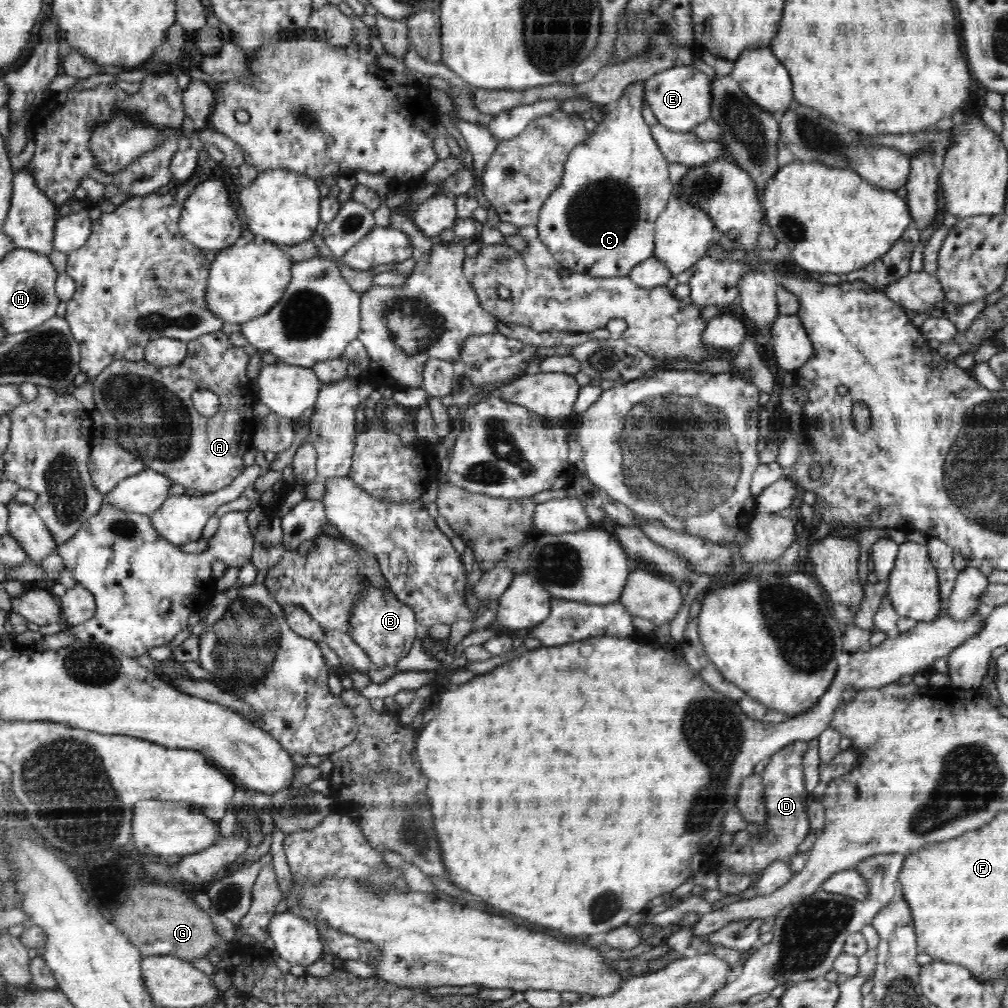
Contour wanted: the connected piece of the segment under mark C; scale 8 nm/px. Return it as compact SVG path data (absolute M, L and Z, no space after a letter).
M636 79L624 89L622 96L588 138L569 152L558 188L548 196L540 209L535 224L539 239L563 268L594 277L628 277L637 263L653 256L655 220L666 208L673 184L668 178L669 162L644 120L644 104L644 81Z

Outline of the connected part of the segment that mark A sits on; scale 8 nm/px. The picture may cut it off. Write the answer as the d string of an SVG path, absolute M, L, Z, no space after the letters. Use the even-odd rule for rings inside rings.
M224 332L205 334L188 342L188 346L186 358L178 365L156 367L144 359L137 362L124 358L115 361L94 380L94 401L95 409L104 420L106 439L118 441L126 451L140 457L145 469L160 472L173 483L206 495L234 484L247 468L244 466L244 454L254 447L254 431L261 418L253 414L253 409L260 399L248 380L250 356L242 347L230 344L229 336ZM198 389L212 390L219 397L217 415L202 416L195 410L191 397Z

